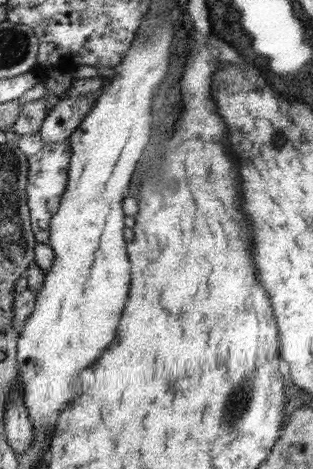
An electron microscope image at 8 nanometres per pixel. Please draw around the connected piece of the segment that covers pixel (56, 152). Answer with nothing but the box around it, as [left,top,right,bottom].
[16,132,73,244]

